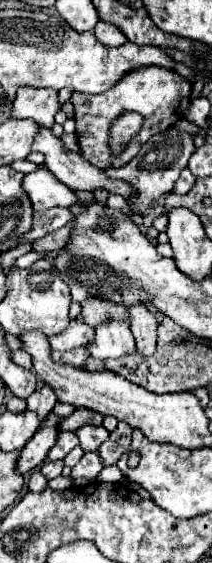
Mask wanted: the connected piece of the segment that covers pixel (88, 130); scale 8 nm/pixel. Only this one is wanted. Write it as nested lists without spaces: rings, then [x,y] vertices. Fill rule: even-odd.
[[[143,66],[141,70],[133,70],[133,74],[127,74],[113,90],[107,90],[97,96],[73,92],[71,102],[75,106],[75,134],[81,148],[81,156],[101,170],[125,166],[131,158],[137,156],[141,146],[151,136],[167,130],[169,126],[173,126],[177,120],[185,116],[185,110],[191,104],[189,96],[191,96],[191,82],[187,82],[177,72],[161,70],[157,66]],[[123,112],[137,112],[143,116],[145,122],[143,122],[141,132],[115,158],[109,148],[109,128],[111,128],[111,122],[119,118]]]

